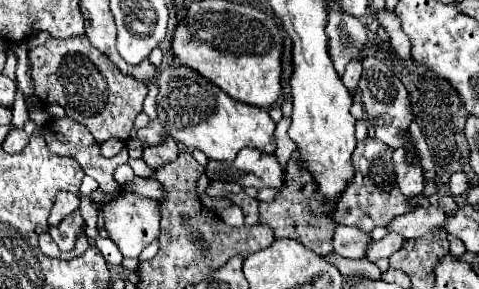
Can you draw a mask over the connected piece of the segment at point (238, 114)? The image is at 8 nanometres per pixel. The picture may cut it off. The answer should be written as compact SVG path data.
M176 59L160 69L156 83L158 119L164 125L166 133L184 147L200 149L208 159L216 161L232 161L244 147L258 147L262 153L274 151L274 121L270 119L266 109L258 109L254 105L246 105L228 97L212 81L178 63Z

